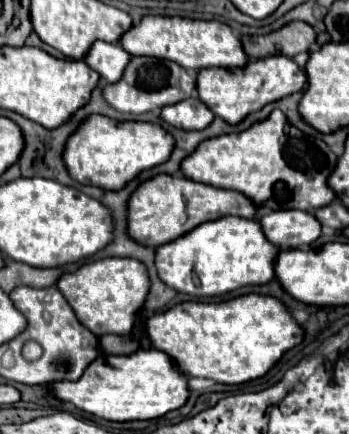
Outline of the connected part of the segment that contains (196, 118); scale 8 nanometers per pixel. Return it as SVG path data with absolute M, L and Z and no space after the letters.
M196 97L178 101L176 105L168 105L162 109L162 121L170 123L178 129L204 129L212 119L214 113Z

